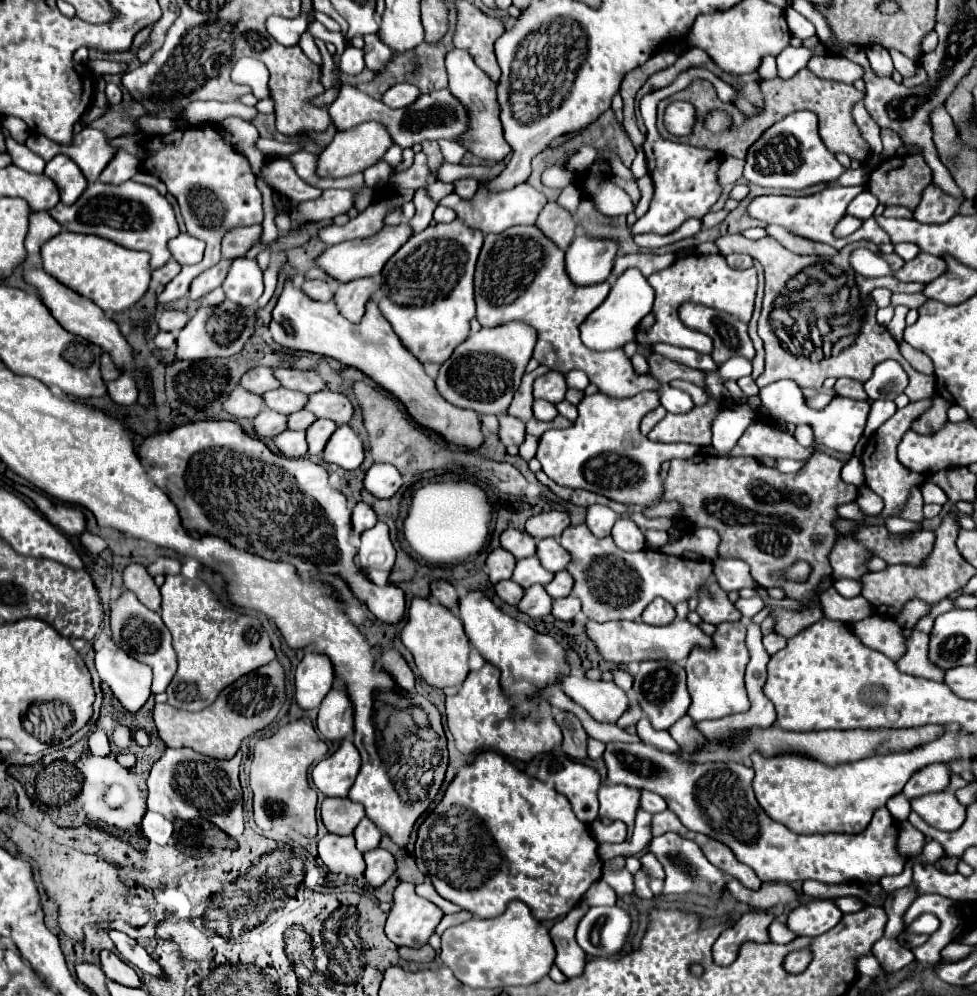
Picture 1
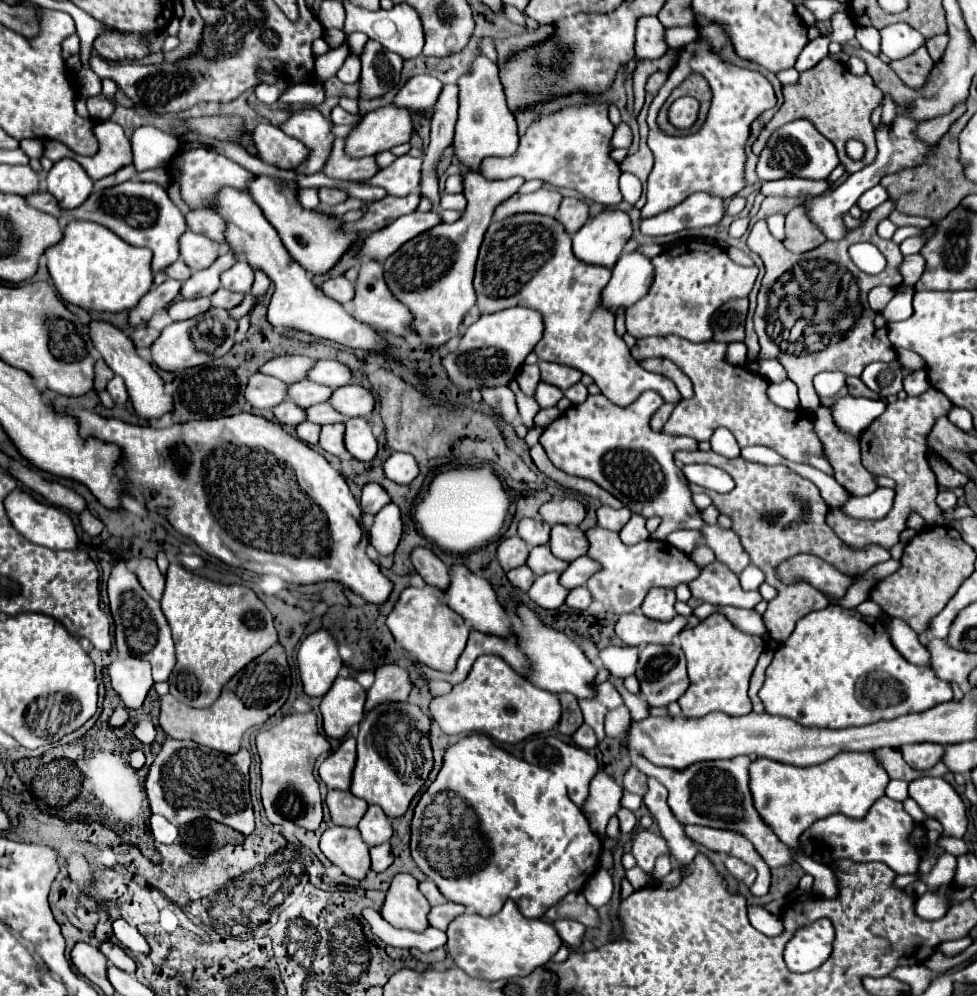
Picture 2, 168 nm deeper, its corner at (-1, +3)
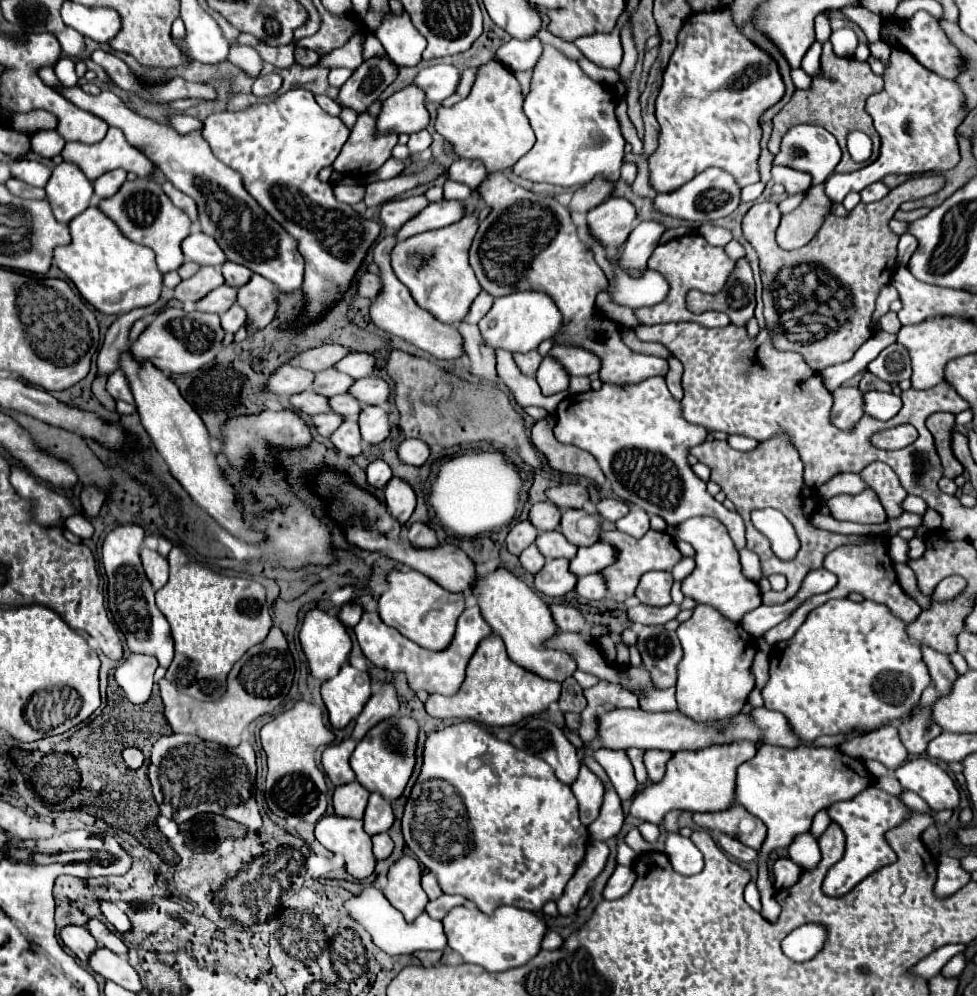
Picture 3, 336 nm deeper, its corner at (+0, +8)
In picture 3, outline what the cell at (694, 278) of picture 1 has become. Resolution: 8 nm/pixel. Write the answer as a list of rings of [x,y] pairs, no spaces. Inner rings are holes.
[[[688,234],[676,240],[670,240],[666,244],[660,244],[654,248],[652,256],[648,258],[648,268],[658,270],[668,282],[670,282],[670,298],[666,302],[646,308],[646,310],[636,310],[636,316],[642,324],[660,324],[660,322],[698,322],[702,326],[710,328],[723,328],[730,324],[729,317],[719,311],[706,311],[704,314],[692,314],[686,308],[686,292],[696,288],[708,294],[716,294],[722,290],[726,284],[726,278],[730,276],[730,270],[734,268],[734,260],[730,260],[720,246],[708,244],[700,234]],[[680,274],[680,276],[674,276]]]

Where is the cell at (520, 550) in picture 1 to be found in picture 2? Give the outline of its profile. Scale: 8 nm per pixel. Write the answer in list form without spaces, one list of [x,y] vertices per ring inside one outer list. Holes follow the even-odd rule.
[[[521,519],[519,527],[517,527],[517,535],[529,547],[545,545],[549,541],[549,531],[551,531],[551,525],[543,523],[543,521],[537,521],[537,519]]]

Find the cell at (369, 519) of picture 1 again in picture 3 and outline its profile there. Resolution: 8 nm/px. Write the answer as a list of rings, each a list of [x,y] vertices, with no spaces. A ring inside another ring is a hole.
[[[374,460],[366,468],[368,474],[368,484],[374,488],[384,488],[386,482],[392,478],[392,470],[384,460]]]

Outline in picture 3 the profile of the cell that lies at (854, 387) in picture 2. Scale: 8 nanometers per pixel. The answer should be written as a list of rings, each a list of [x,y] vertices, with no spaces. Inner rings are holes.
[[[864,374],[864,378],[862,378],[862,382],[860,382],[860,386],[858,386],[862,392],[870,392],[870,390],[884,390],[884,392],[890,392],[892,390],[892,386],[888,384],[888,382],[884,382],[884,380],[878,380],[878,376],[874,376],[874,374]]]

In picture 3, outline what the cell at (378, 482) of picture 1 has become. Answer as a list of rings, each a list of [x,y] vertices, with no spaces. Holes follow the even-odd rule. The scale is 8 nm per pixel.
[[[406,438],[400,448],[398,448],[398,454],[400,454],[400,460],[406,462],[406,464],[412,464],[412,466],[422,466],[426,462],[426,458],[430,456],[430,448],[424,440],[418,440],[418,438]]]

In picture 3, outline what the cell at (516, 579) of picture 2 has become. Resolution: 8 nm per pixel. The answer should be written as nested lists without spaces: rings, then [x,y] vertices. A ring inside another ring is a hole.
[[[532,544],[532,546],[528,546],[528,548],[520,554],[520,562],[522,562],[522,566],[524,566],[528,572],[536,574],[538,570],[542,570],[542,566],[544,566],[546,558],[540,554],[538,546],[536,546],[536,544]]]

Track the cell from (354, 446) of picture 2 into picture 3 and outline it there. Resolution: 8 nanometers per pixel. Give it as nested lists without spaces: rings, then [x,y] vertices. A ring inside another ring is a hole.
[[[364,406],[360,412],[360,434],[362,440],[368,444],[378,444],[382,440],[388,438],[390,434],[390,420],[388,420],[388,412],[380,406]]]

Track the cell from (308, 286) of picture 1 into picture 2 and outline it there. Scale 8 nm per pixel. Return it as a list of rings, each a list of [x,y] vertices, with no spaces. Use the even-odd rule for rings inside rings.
[[[335,277],[335,279],[327,279],[321,285],[321,291],[339,303],[349,303],[353,295],[353,283],[347,281],[345,277]]]

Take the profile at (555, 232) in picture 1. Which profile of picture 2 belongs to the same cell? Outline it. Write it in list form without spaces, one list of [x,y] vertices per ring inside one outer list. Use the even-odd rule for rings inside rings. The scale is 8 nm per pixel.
[[[563,199],[557,211],[557,221],[565,227],[565,231],[569,235],[573,235],[575,231],[579,231],[579,227],[583,227],[583,223],[587,223],[589,219],[589,207],[585,205],[585,221],[583,221],[583,201],[579,199]]]

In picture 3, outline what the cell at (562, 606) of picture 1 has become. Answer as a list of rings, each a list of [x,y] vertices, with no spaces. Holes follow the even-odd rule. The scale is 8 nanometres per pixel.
[[[602,572],[590,574],[590,576],[582,576],[578,578],[576,584],[576,592],[588,600],[602,600],[608,594],[608,586],[606,586],[606,578],[602,576]]]

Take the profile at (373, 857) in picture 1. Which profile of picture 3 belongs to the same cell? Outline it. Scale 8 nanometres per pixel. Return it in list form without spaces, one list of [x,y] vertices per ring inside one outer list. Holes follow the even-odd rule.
[[[388,832],[372,836],[372,842],[374,842],[374,856],[376,856],[376,860],[384,860],[384,858],[388,858],[392,854],[394,842],[388,836]]]

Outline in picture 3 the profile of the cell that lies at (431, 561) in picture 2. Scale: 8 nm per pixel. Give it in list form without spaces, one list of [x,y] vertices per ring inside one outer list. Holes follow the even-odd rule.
[[[414,522],[408,530],[408,538],[410,542],[414,542],[414,546],[418,548],[430,548],[430,546],[438,546],[438,540],[436,540],[436,532],[424,524],[424,522]]]

